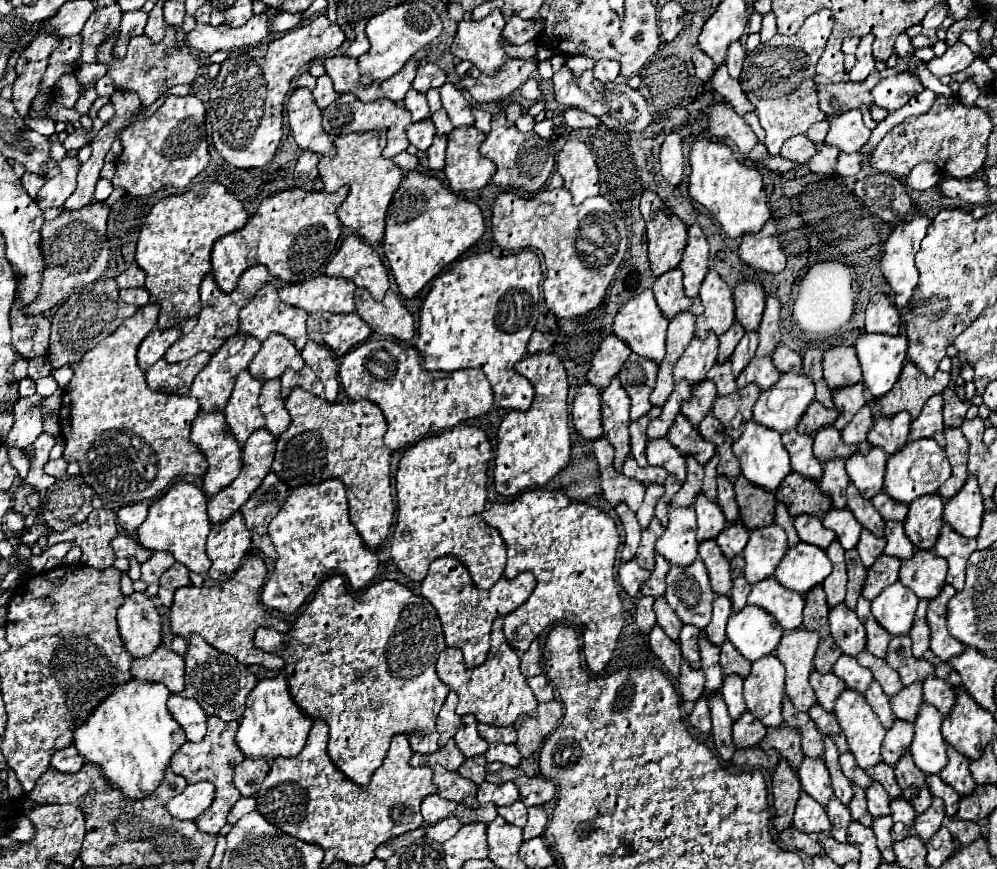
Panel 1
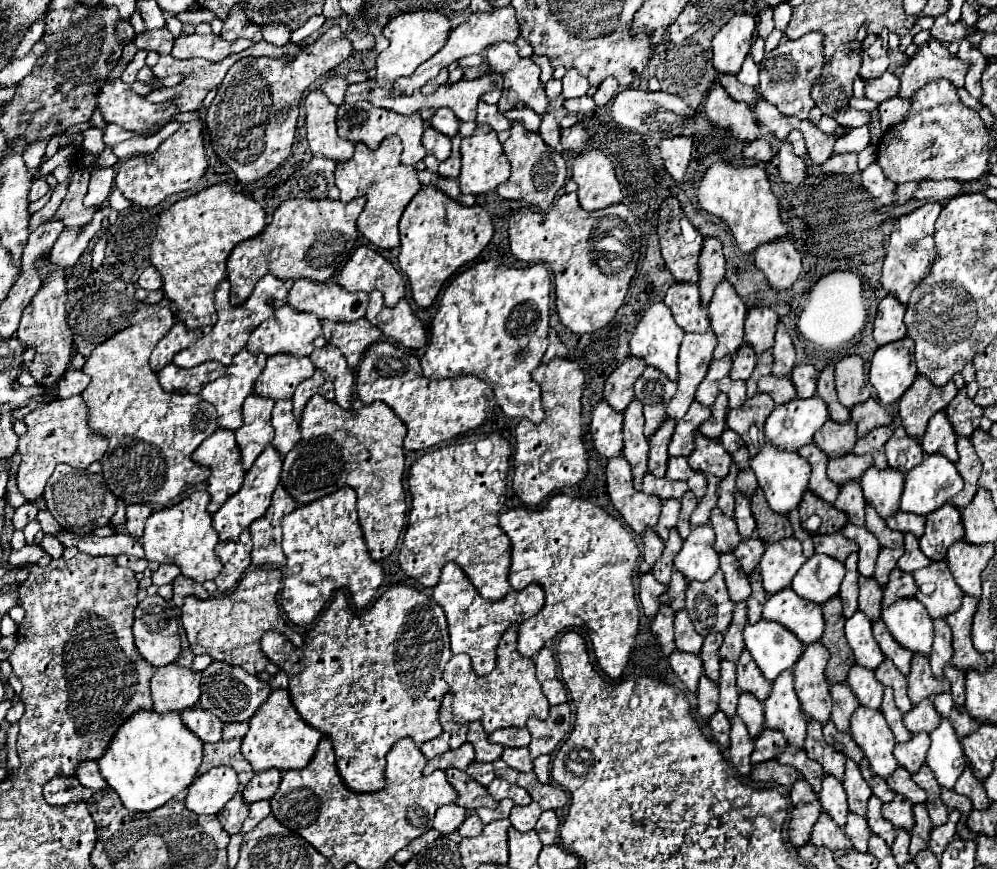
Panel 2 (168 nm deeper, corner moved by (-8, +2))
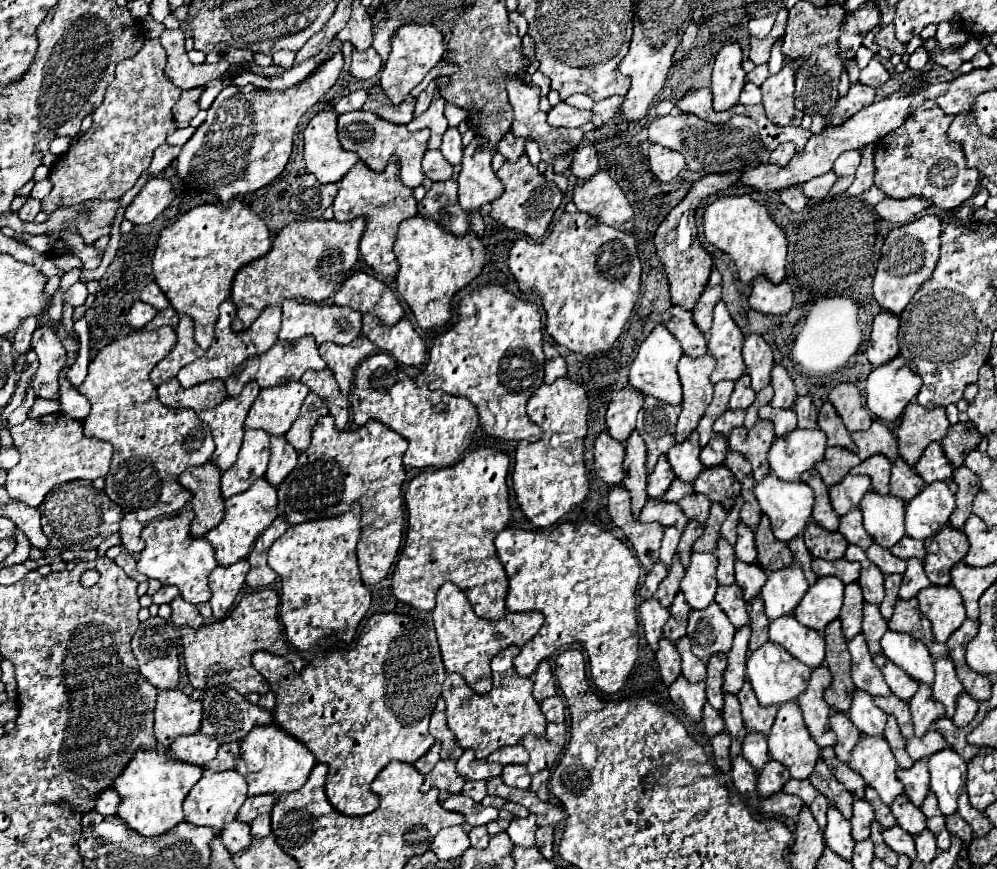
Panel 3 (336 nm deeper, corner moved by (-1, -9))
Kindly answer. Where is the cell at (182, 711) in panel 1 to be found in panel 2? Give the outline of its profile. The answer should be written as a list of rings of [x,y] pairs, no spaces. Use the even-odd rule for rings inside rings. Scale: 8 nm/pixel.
[[[195,706],[195,708],[185,708],[181,712],[181,720],[183,724],[197,734],[203,742],[219,742],[221,740],[221,728],[223,722],[215,716],[211,716],[211,712],[205,712],[203,708]]]

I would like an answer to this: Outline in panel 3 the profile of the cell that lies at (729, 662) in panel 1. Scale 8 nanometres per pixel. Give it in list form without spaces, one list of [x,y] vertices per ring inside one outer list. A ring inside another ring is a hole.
[[[746,681],[744,687],[738,693],[740,705],[742,705],[742,717],[746,723],[748,731],[756,731],[756,733],[768,733],[772,729],[772,723],[776,719],[776,711],[778,707],[762,707],[750,687],[750,683]]]

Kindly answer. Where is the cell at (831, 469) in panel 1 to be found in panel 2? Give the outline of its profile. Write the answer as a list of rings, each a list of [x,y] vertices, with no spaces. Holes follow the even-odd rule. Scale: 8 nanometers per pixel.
[[[849,480],[847,484],[841,484],[839,488],[839,496],[835,500],[835,508],[843,510],[849,516],[849,522],[863,526],[865,524],[865,498],[861,492],[861,486],[857,480]]]

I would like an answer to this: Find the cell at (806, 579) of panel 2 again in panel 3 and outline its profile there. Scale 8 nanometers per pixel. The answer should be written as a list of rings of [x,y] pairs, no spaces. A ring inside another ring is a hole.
[[[820,577],[816,585],[808,589],[796,607],[794,617],[814,631],[824,631],[828,623],[840,617],[840,607],[844,599],[844,583],[836,577]]]

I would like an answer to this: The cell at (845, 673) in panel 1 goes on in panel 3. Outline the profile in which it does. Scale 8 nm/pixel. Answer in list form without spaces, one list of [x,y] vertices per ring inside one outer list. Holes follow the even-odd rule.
[[[856,691],[854,693],[852,707],[846,715],[850,717],[850,721],[858,727],[858,731],[862,735],[870,735],[870,737],[884,735],[888,715],[884,715],[884,711],[880,711],[874,705],[872,695],[868,695],[866,691]]]

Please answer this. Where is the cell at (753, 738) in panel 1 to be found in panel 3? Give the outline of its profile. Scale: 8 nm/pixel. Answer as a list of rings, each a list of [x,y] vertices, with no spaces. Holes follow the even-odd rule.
[[[770,761],[766,763],[766,767],[762,769],[762,773],[758,775],[758,793],[762,797],[768,797],[768,795],[774,795],[778,791],[782,791],[784,783],[790,781],[790,775],[788,775],[788,769],[776,761]]]

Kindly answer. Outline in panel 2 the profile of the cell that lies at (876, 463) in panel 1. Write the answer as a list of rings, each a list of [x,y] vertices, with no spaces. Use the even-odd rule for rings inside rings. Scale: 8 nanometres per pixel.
[[[875,466],[863,472],[859,484],[863,488],[865,500],[869,500],[881,518],[891,516],[899,510],[899,498],[903,492],[903,472],[895,472],[895,468],[879,470]]]

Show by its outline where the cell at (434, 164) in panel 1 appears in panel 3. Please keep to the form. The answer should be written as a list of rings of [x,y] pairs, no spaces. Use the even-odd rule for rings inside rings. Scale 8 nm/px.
[[[444,181],[434,183],[432,189],[422,199],[418,213],[426,219],[434,219],[444,231],[464,237],[470,233],[468,211],[458,207],[458,183]]]

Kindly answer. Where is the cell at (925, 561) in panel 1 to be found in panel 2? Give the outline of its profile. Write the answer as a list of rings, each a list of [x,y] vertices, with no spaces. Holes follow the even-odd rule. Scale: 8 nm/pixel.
[[[945,560],[931,562],[929,568],[913,572],[917,584],[917,598],[925,604],[931,618],[945,618],[961,606],[963,590],[957,586],[955,578]],[[923,586],[931,586],[931,592],[923,592]]]

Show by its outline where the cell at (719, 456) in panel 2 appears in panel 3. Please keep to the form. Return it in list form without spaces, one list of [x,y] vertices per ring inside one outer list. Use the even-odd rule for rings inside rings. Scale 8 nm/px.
[[[720,465],[704,469],[694,481],[694,491],[706,495],[712,503],[722,503],[722,507],[730,511],[734,505],[734,497],[740,495],[740,483],[724,465]]]

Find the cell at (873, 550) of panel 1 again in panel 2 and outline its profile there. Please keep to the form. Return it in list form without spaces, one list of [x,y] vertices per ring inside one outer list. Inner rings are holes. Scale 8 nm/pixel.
[[[881,548],[879,550],[877,562],[875,562],[875,580],[881,586],[887,584],[889,572],[897,566],[897,560],[899,560],[901,554],[903,554],[903,548]]]

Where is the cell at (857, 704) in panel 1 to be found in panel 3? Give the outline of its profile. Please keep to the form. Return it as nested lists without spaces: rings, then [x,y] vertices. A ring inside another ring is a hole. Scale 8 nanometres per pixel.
[[[862,737],[854,749],[848,765],[864,777],[868,787],[876,789],[886,805],[904,795],[904,785],[896,777],[896,759],[884,737]]]

